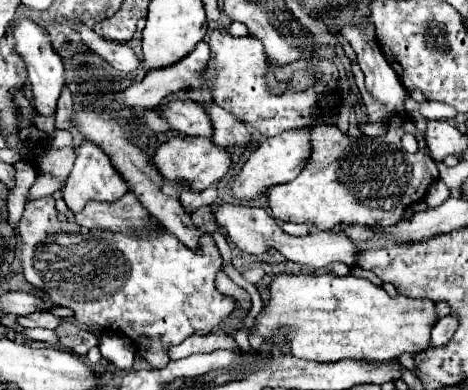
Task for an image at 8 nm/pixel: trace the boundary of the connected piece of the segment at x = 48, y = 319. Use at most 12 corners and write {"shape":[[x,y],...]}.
{"shape":[[51,312],[17,316],[23,328],[55,330],[61,318]]}

